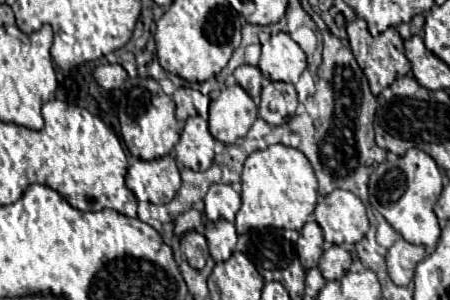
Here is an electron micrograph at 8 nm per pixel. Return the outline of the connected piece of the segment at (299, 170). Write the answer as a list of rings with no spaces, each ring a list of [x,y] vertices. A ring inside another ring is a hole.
[[[273,144],[265,150],[253,152],[245,160],[245,168],[241,174],[241,210],[237,212],[237,234],[243,234],[249,228],[291,228],[301,230],[303,224],[313,214],[317,204],[317,178],[305,154],[295,148]]]

